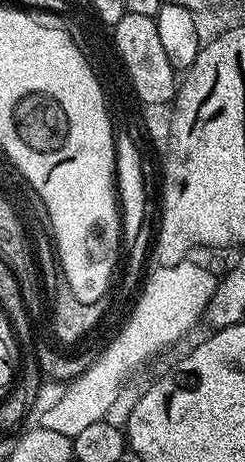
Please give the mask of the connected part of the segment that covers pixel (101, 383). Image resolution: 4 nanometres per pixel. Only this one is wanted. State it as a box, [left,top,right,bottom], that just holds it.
[45,264,219,438]

